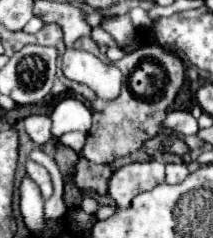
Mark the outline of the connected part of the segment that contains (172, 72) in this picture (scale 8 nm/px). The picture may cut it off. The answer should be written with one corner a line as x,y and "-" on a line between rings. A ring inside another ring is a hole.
147,46
147,48
141,48
141,50
129,52
129,54
121,60
121,64
123,64
121,70
123,70
123,78
125,78
123,92
121,92
115,100
107,100
107,102
95,98
95,96
89,92
89,88
87,88
85,84
79,86
79,84
67,80
67,78
61,74
61,68
57,70
59,80
61,80
69,90
73,90
75,94
85,96
85,98
91,102
91,108
93,108
93,112
95,112
95,126
93,126
93,130
91,130
89,136
87,136
87,144
83,146
83,156
85,156
87,160
95,162
95,164
111,164
113,160
117,160
117,158
121,158
121,156
127,156
127,154
131,154
131,152
135,152
135,150
139,150
145,140
149,140
149,138
153,138
157,132
161,132
161,122
163,122
163,118
165,118
165,114
167,114
167,106
173,102
173,98
175,98
175,94
177,94
177,90
181,88
183,78
185,78
185,66
183,66
183,62
181,62
173,52
167,52
167,50
159,48
159,46
-
147,56
153,58
153,60
157,60
157,62
165,68
165,72
167,72
165,94
163,94
159,100
139,100
139,98
135,98
135,94
131,94
131,90
129,90
129,86
127,86
129,74
137,68
137,64
141,62
141,58
147,58
-
103,110
105,110
105,118
103,118
105,126
99,130
99,112
103,112

